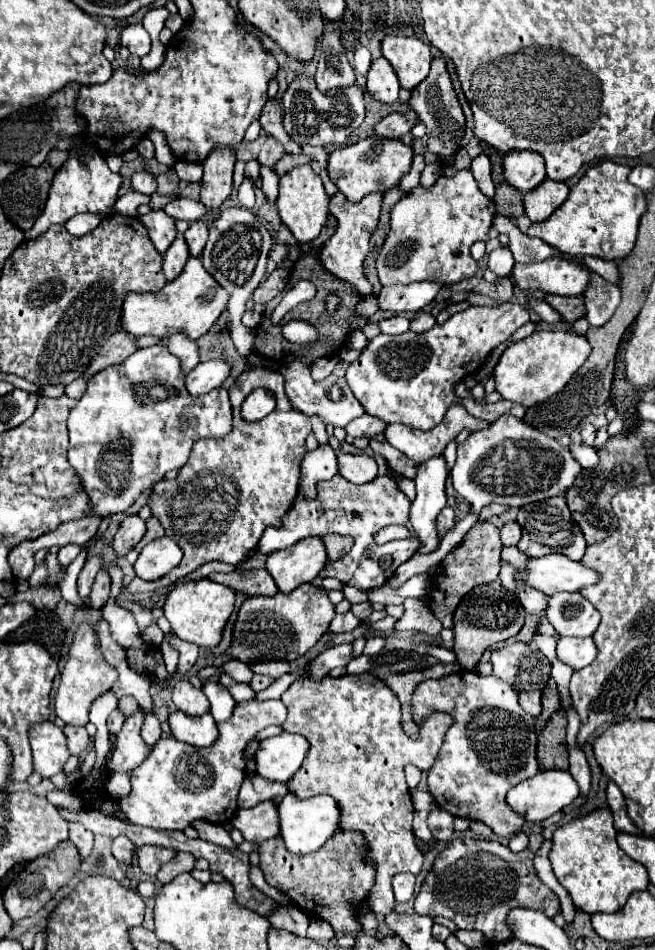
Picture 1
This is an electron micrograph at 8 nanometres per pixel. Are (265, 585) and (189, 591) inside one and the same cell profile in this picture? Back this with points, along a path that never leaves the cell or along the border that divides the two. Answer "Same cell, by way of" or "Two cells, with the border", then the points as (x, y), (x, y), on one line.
Two cells, with the border (208, 578), (212, 580), (212, 582), (225, 584), (226, 586), (229, 586), (230, 588), (233, 588), (236, 591)

